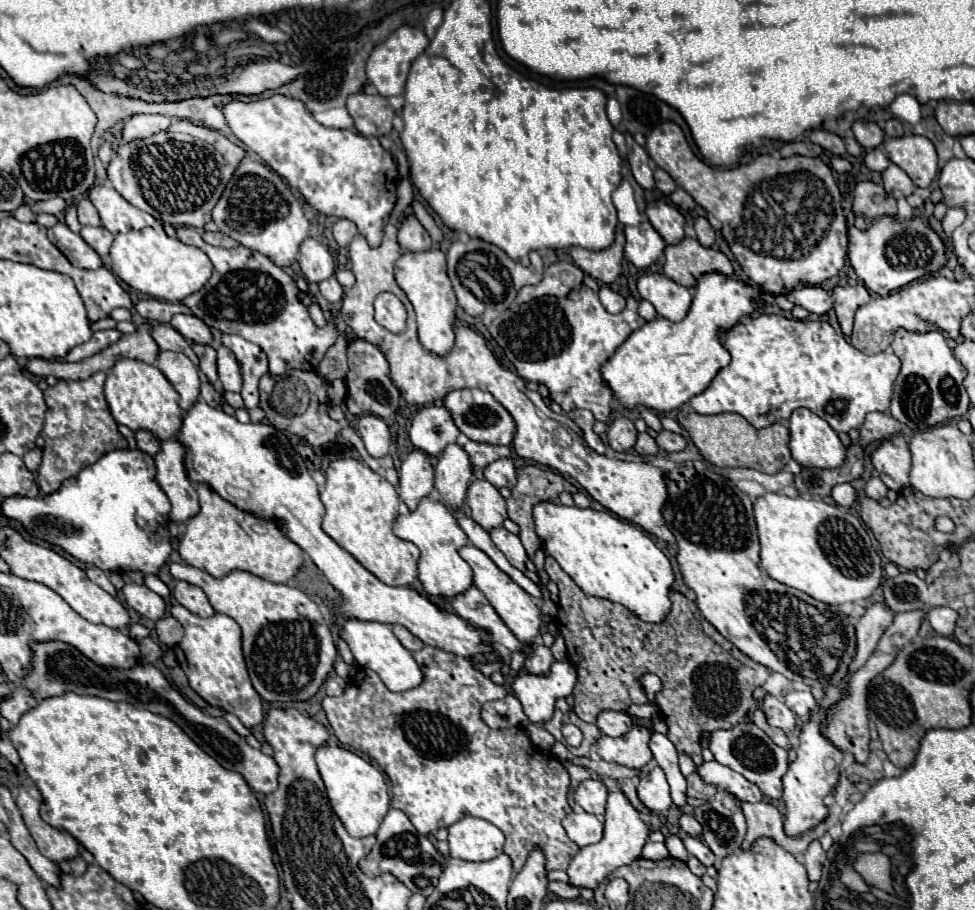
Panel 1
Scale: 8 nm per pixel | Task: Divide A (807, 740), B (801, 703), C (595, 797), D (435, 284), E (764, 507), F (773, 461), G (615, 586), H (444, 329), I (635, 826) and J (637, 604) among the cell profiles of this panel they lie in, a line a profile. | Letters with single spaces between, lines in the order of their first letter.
A
B
C
D H
E
F
G J
I

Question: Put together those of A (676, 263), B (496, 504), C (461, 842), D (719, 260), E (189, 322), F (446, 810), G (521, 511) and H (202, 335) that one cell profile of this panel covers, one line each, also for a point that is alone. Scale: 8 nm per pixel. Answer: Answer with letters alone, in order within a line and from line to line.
A D
B
C
E H
F
G

